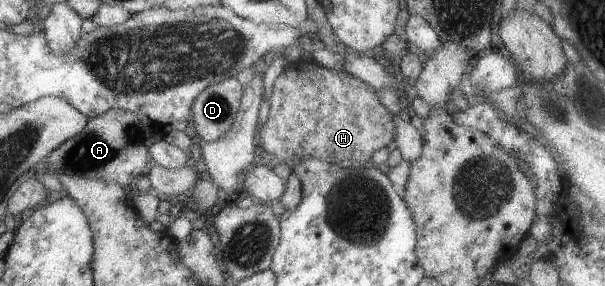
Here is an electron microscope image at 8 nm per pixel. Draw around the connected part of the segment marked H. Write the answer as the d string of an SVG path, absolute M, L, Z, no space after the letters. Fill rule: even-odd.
M303 61L287 64L281 74L279 74L273 81L271 88L271 96L269 101L269 110L267 110L266 120L257 131L256 143L258 150L265 150L268 154L273 154L275 161L285 163L295 158L302 159L305 156L313 156L313 158L319 158L319 160L327 160L327 163L336 163L339 160L355 160L355 162L367 162L371 160L371 154L381 147L386 147L394 137L394 122L391 119L391 114L379 103L377 96L375 96L374 88L369 86L366 82L363 82L357 77L351 76L345 72L338 72L336 70L327 69L322 65L313 62L313 64L307 64Z

